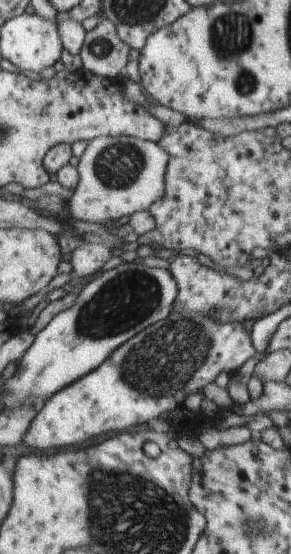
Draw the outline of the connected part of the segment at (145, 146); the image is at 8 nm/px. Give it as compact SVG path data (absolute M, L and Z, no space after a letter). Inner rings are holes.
M128 135L98 137L81 157L81 183L68 200L70 214L84 222L106 224L151 209L166 196L170 165L171 154L159 142Z

